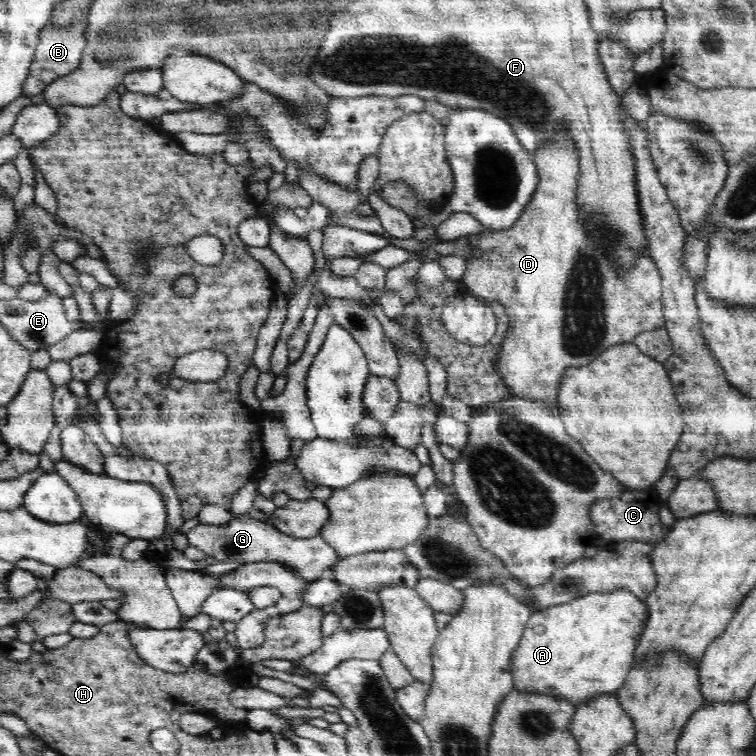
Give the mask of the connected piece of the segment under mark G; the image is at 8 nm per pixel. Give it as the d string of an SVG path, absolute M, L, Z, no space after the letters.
M247 515L232 518L226 524L198 524L187 532L188 543L203 550L207 556L217 561L238 560L244 564L260 561L274 561L292 567L302 579L309 583L318 579L332 579L332 564L340 560L336 549L328 546L328 542L320 534L312 538L296 538L280 532L275 526L254 520Z

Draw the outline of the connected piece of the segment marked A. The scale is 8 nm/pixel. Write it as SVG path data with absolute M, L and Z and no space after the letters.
M616 587L611 591L594 591L566 604L532 613L517 650L510 659L514 687L520 691L568 699L575 707L590 702L590 699L600 693L615 694L635 663L635 653L641 632L646 628L646 620L648 607L644 605L644 601L622 587Z

